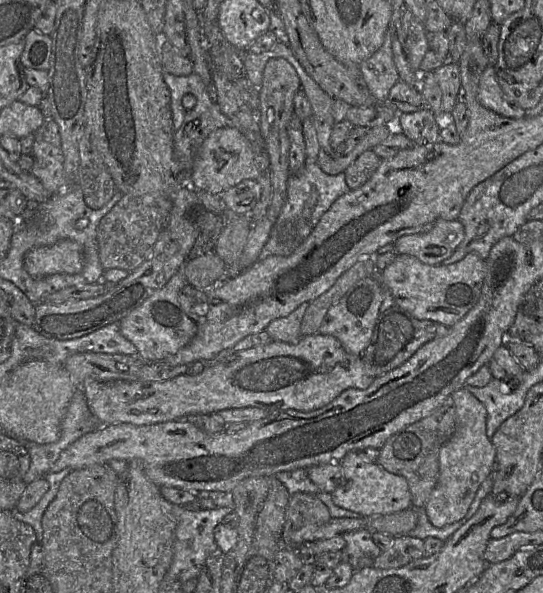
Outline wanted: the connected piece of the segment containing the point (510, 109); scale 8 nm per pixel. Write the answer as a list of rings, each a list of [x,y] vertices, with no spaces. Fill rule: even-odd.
[[[488,65],[480,76],[477,99],[485,108],[503,117],[513,119],[526,117],[523,108],[505,98],[492,66]]]

